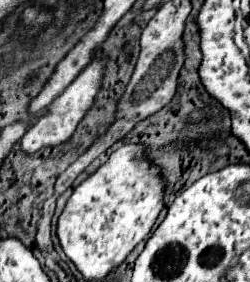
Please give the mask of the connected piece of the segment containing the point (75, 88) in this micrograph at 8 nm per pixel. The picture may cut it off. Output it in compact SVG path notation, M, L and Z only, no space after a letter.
M95 60L91 62L67 88L61 96L57 96L49 108L49 114L43 116L31 130L27 130L27 134L21 138L21 146L25 152L37 152L45 146L57 146L63 144L65 140L71 138L73 130L77 128L79 120L85 116L85 112L89 110L89 106L93 104L93 98L101 86L101 78L103 78L103 68L105 68L105 60Z

